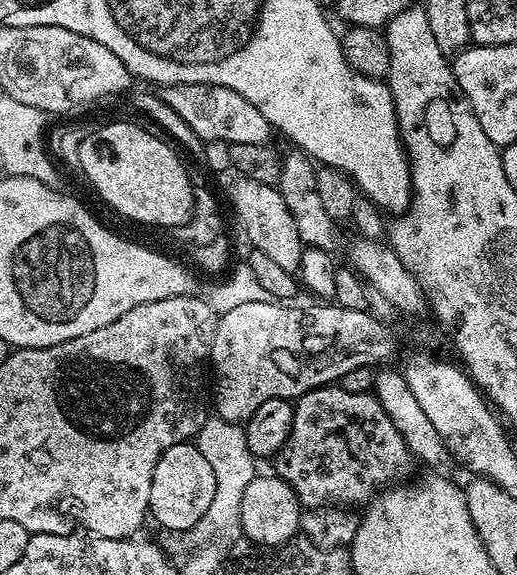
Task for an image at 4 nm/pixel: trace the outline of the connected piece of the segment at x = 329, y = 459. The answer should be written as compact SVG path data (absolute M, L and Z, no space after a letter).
M340 384L317 387L306 394L300 395L294 402L294 419L292 420L292 432L288 436L288 440L280 448L280 452L274 455L272 459L274 465L273 473L279 478L283 478L292 489L294 495L303 507L316 506L334 506L338 505L345 508L362 508L369 503L375 494L379 493L387 484L393 483L401 474L410 474L416 467L416 459L414 453L408 448L408 444L404 440L402 433L396 428L396 424L392 424L392 420L388 416L388 412L384 410L380 400L374 397L370 392L348 392Z

